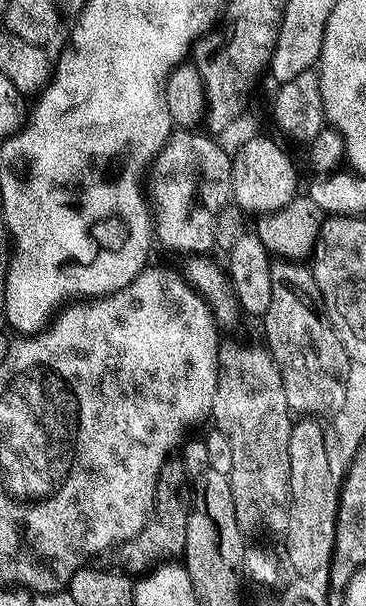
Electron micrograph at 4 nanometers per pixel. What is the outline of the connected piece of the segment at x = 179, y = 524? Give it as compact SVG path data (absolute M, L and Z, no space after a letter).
M174 457L167 459L158 474L154 505L144 529L140 529L140 533L136 533L136 537L132 537L126 543L119 543L117 547L113 548L113 566L117 570L127 573L135 573L134 571L144 573L161 561L173 560L185 552L188 537L188 517L186 516L188 503L184 498L186 486L186 475L181 462Z

